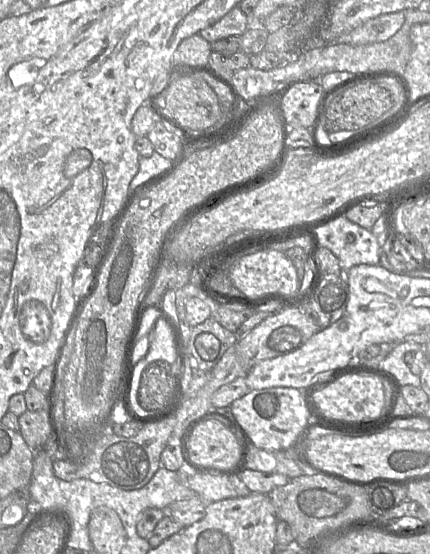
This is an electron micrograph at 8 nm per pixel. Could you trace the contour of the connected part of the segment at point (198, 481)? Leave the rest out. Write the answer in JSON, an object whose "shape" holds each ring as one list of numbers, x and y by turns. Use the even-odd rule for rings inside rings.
{"shape":[[184,464,177,472,188,472,187,487,195,491,205,504,251,494,238,476,225,477,196,473]]}

